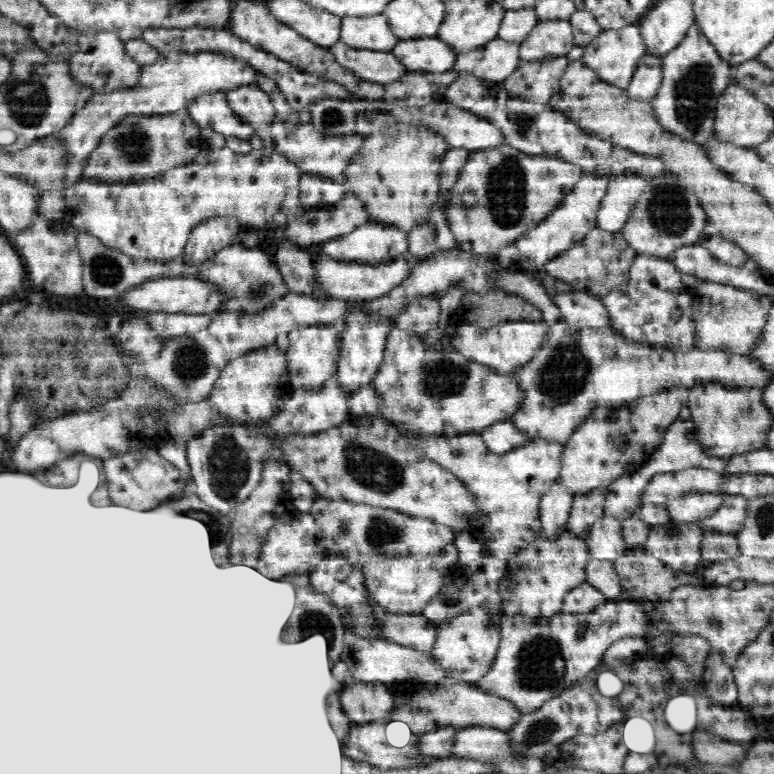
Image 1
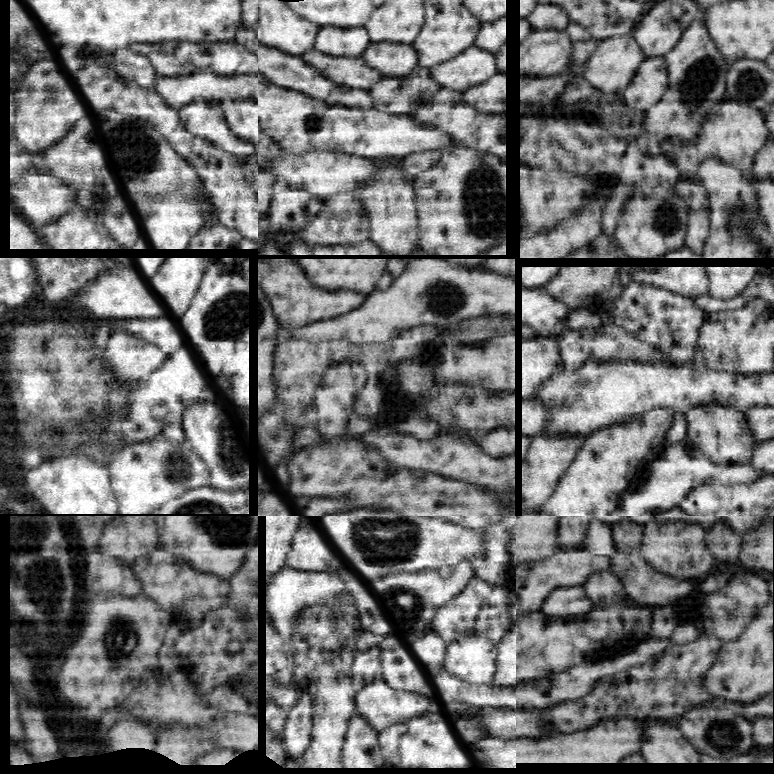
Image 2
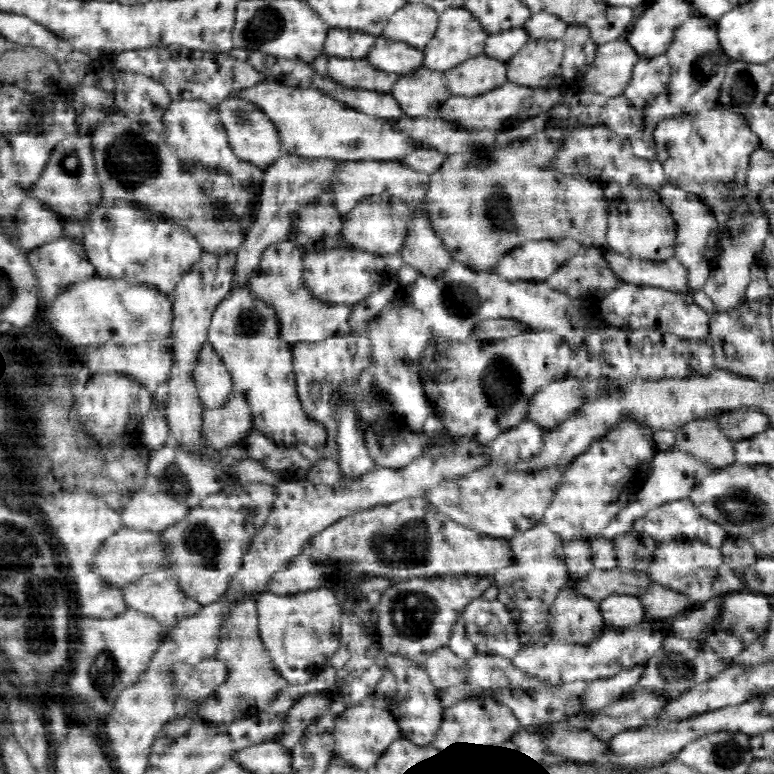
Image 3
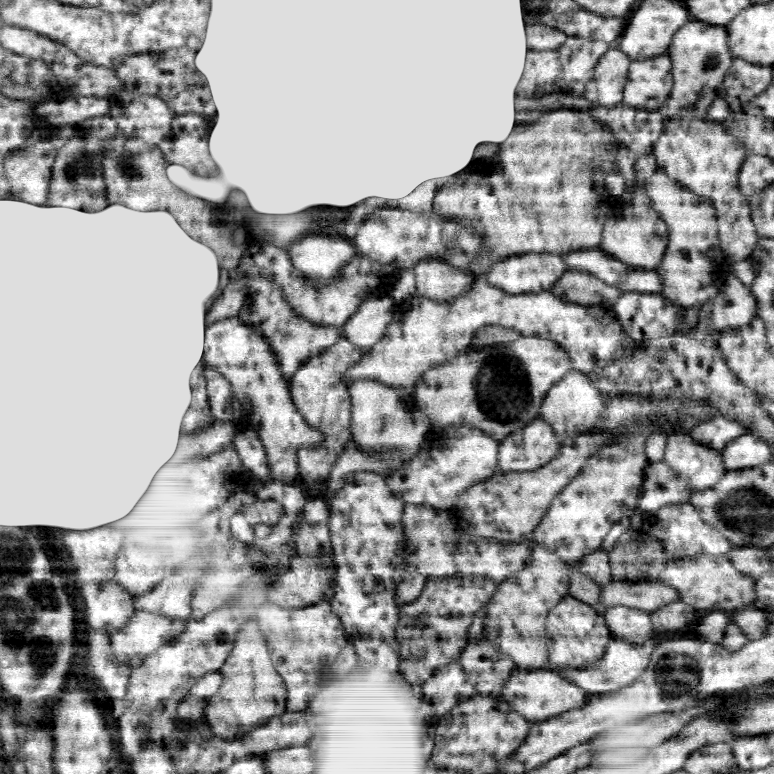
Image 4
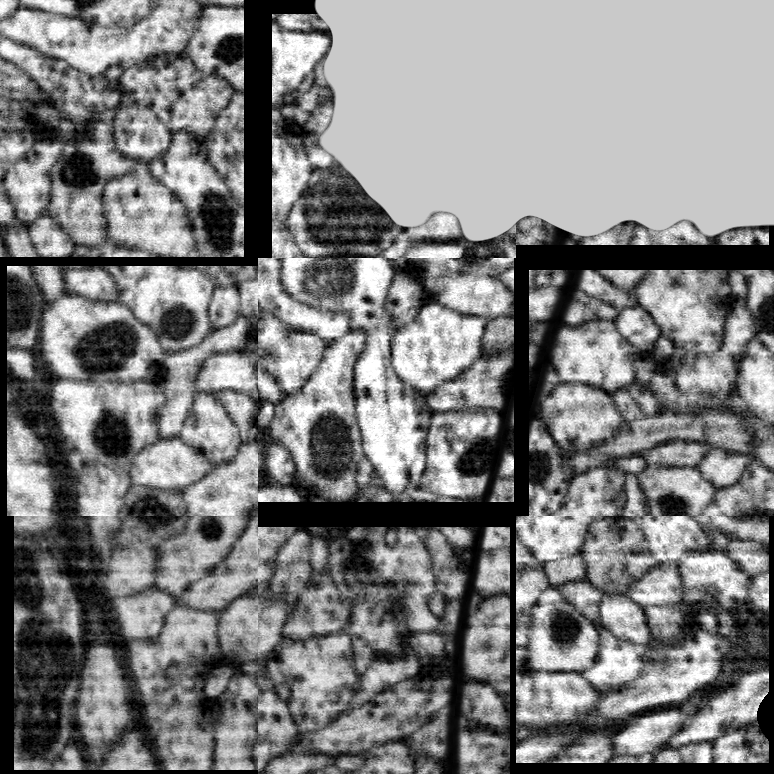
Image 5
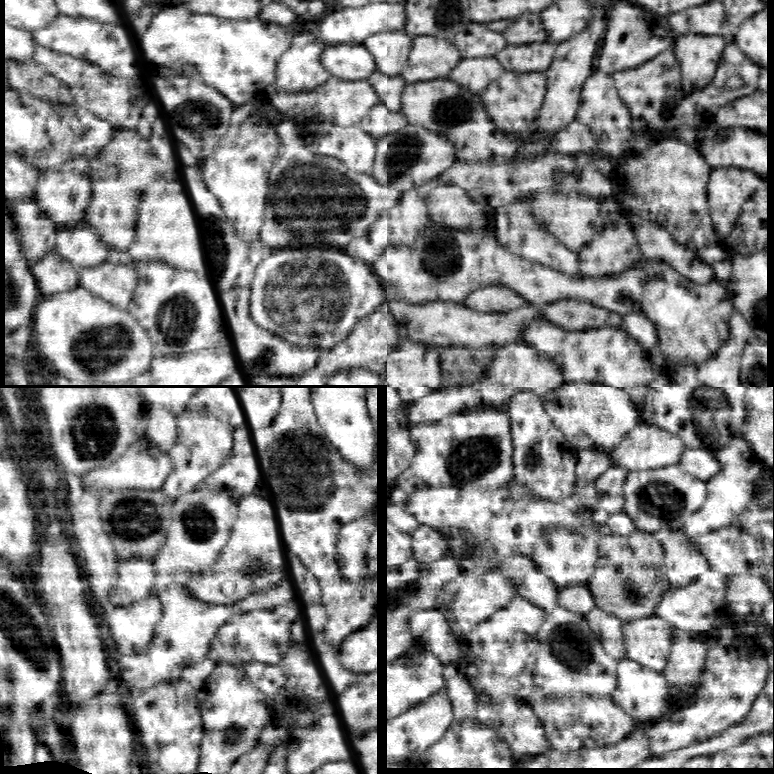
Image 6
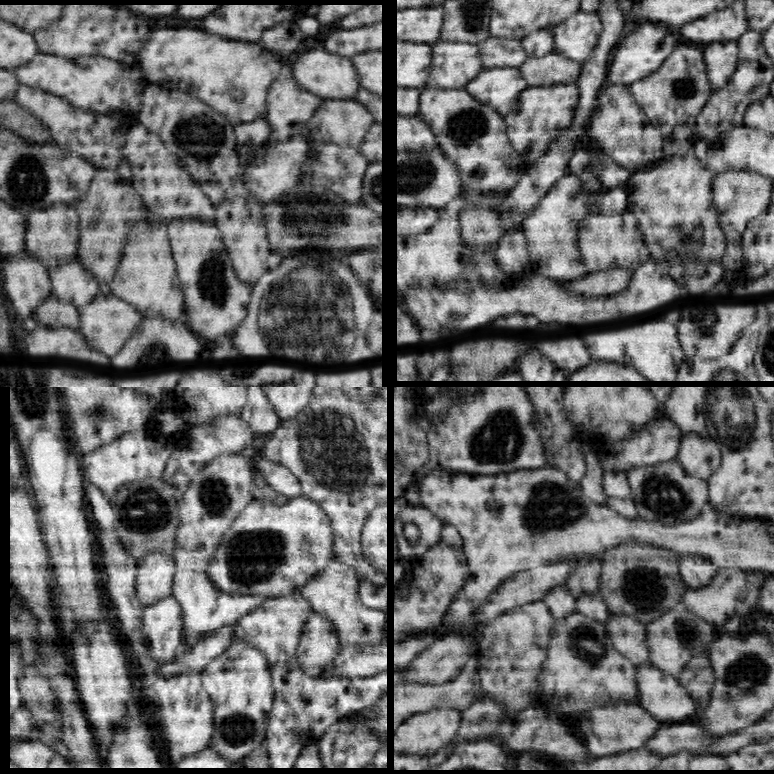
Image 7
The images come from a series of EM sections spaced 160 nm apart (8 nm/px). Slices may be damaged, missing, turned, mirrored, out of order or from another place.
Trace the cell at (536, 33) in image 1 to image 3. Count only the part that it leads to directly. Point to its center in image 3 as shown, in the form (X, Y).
(539, 64)

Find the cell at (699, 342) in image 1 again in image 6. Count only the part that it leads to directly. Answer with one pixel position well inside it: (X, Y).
(762, 365)

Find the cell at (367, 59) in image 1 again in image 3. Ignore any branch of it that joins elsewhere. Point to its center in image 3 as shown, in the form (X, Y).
(357, 74)

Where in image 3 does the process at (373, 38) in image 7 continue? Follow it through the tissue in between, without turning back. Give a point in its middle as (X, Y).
(365, 5)

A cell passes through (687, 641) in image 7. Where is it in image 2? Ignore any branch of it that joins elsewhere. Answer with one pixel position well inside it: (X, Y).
(604, 587)

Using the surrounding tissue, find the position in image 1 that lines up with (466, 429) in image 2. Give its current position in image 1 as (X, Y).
(477, 424)

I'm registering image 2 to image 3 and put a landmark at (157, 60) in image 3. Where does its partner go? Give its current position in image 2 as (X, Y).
(153, 59)

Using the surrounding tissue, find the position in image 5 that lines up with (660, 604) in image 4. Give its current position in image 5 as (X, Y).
(642, 590)

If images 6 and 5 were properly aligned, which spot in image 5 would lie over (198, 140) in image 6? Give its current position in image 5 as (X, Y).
(201, 137)

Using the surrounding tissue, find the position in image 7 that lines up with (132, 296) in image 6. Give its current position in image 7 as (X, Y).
(115, 323)

